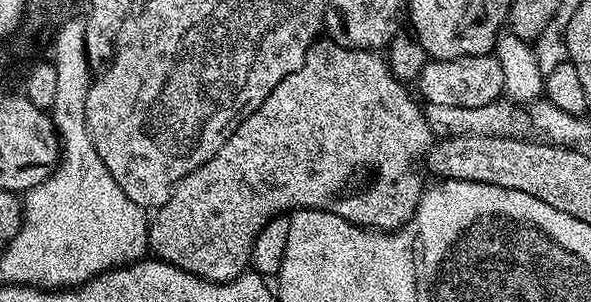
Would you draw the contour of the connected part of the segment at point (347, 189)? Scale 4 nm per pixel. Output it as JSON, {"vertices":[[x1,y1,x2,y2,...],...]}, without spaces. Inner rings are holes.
{"vertices":[[326,38,316,39,298,70,286,76,273,90,273,94,269,94,269,98,265,98,265,102,261,102,261,106,257,106,257,110,253,110,249,118,241,121,237,130,233,130,233,134,223,143,221,150,217,150,217,154,209,158,209,162,197,166,197,170,185,174,185,178,175,183,169,202,154,209,147,229,150,251,165,263,199,276,202,280,212,280,214,284,228,284,242,272,248,271,253,242,268,220,274,216,282,216,301,208,312,208,332,212,358,228,369,228,376,232,393,232,402,224,407,224,409,218,413,218,419,199,425,191,421,161,433,143,424,109,418,99,415,101,411,97,407,88,410,87,391,73,386,59,378,51,346,48],[327,82,349,82,353,86,353,118,349,120,345,116,345,128,349,132,341,132,341,140,329,140,331,146,353,144,351,150,327,148,329,144,315,148,311,144,317,144,321,140,311,140,315,138,313,134,305,136,309,146,299,148,293,136,295,132,287,136,289,124,291,128,295,128,295,94,301,94,297,102,303,102,305,90,309,90,309,86,313,86,313,90,317,86,317,90,325,94,327,88,319,84]]}

